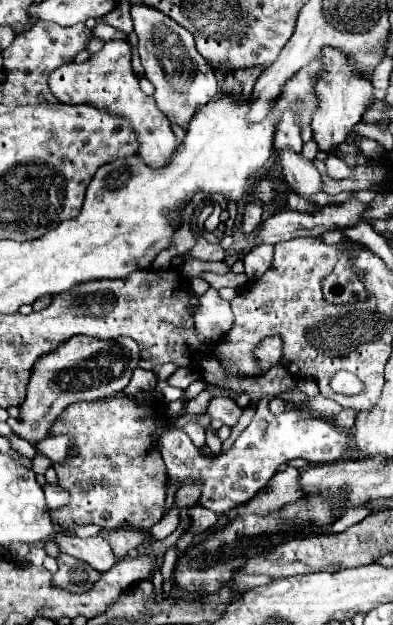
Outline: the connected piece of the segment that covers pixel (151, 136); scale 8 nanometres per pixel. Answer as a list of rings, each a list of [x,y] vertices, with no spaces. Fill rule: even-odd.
[[[124,40],[106,42],[100,52],[92,54],[90,60],[82,64],[72,62],[72,64],[56,68],[48,78],[48,86],[62,104],[90,102],[94,106],[106,108],[120,116],[128,116],[128,120],[134,124],[134,130],[140,142],[140,156],[150,168],[166,166],[172,152],[178,146],[176,136],[170,128],[170,122],[162,116],[162,112],[158,112],[154,98],[146,96],[140,90],[138,76],[134,74],[132,64],[130,64],[130,46]]]

